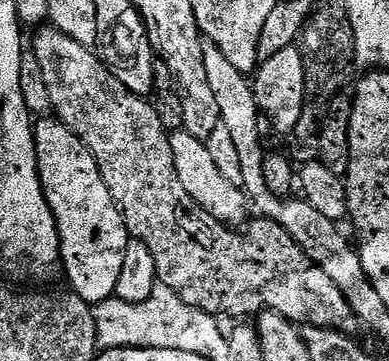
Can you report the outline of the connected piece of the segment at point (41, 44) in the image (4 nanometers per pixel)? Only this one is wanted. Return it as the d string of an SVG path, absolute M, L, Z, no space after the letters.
M53 26L40 27L36 32L39 33L35 36L33 51L37 62L41 62L41 75L44 76L45 86L49 89L49 98L51 99L54 115L65 126L69 126L69 130L73 130L73 134L77 134L77 138L81 138L81 142L89 150L89 154L93 154L93 158L101 170L101 178L105 182L105 186L109 186L111 197L115 199L115 204L119 207L119 212L123 216L128 233L145 246L149 246L149 254L153 254L153 263L157 266L158 283L169 286L169 290L173 290L173 294L177 294L177 298L181 298L181 302L185 302L202 312L208 312L208 314L216 318L251 315L251 317L254 317L256 314L266 310L281 314L296 326L331 328L335 332L346 332L348 334L355 334L355 331L360 331L361 325L359 319L353 314L349 302L345 302L345 294L341 294L341 290L337 290L337 282L333 282L325 274L325 270L318 268L305 254L305 250L301 250L301 246L297 246L297 242L293 242L293 238L289 238L289 234L281 226L277 226L277 222L262 218L255 218L255 221L252 219L246 225L246 228L248 227L247 233L242 236L239 230L221 223L217 218L213 218L213 214L206 212L191 197L189 190L185 190L181 178L177 178L177 166L173 162L171 137L167 129L161 126L161 118L157 118L157 110L150 99L133 94L125 86L121 86L121 82L117 82L117 78L113 78L113 74L104 66L98 55L92 49L81 46L81 42L73 42L73 38L69 38L69 34L57 30Z

